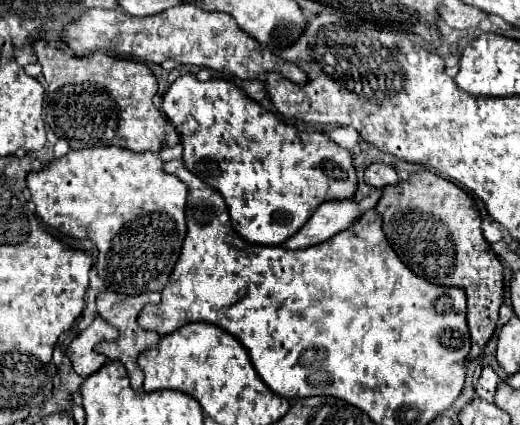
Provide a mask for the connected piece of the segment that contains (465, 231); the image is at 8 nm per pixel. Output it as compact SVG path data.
M420 171L410 175L408 181L384 187L376 211L384 219L384 235L402 263L430 283L464 287L468 295L468 327L472 337L468 357L476 359L494 335L498 309L504 301L504 281L502 265L482 235L480 213L474 199L440 175Z

